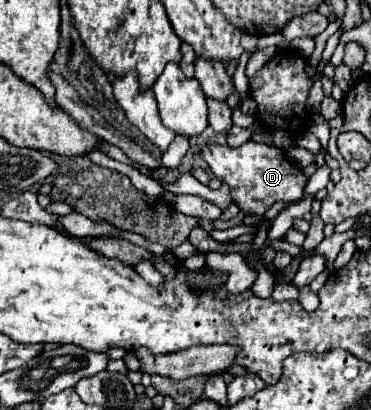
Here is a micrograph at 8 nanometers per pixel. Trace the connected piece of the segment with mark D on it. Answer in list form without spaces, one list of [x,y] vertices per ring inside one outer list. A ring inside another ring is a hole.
[[[245,142],[237,148],[207,144],[201,148],[203,160],[209,164],[211,172],[231,188],[231,198],[243,212],[249,214],[265,214],[275,202],[295,202],[303,196],[303,188],[307,178],[303,176],[299,166],[293,166],[277,146]]]

